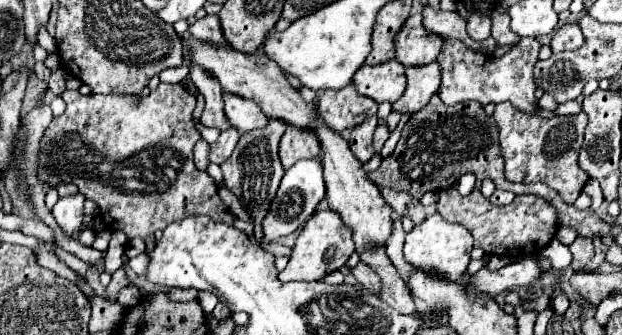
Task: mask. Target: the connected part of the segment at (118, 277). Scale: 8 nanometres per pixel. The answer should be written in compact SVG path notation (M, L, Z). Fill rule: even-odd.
M124 253L122 256L123 264L122 266L112 275L112 283L108 285L108 299L114 303L116 301L116 297L118 297L118 291L122 289L122 287L126 287L128 285L128 279L126 279L125 269L128 266L129 258Z

